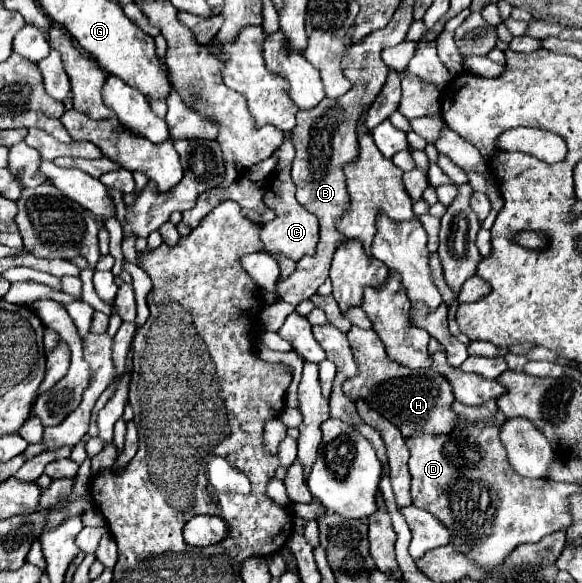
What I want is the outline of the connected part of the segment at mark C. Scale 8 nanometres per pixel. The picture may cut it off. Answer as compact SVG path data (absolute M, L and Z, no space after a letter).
M284 139L282 145L274 151L274 155L278 157L276 169L272 173L270 179L274 179L270 183L270 187L266 185L266 193L264 193L264 203L276 213L274 221L262 225L262 241L264 247L270 253L282 253L286 257L297 262L304 255L312 255L316 251L316 243L318 243L318 219L308 213L294 197L296 187L290 179L290 169L292 169L292 159L294 159L294 145L290 139Z

